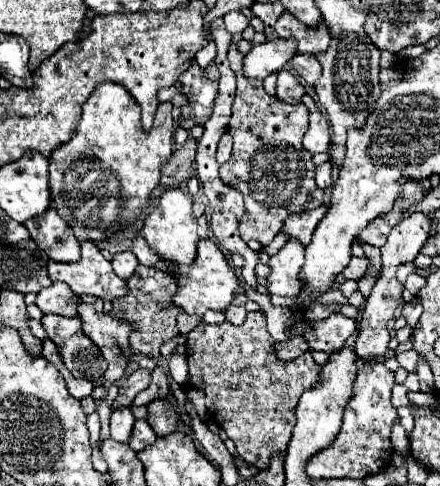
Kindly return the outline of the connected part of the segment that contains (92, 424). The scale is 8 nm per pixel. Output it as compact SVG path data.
M93 412L91 415L87 416L87 428L90 434L89 444L93 449L100 439L101 431L101 424L97 412Z

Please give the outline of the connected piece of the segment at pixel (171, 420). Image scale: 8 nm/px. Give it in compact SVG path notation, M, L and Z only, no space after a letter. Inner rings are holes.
M165 399L151 401L147 405L147 409L149 409L147 423L151 425L151 429L155 431L157 437L167 437L171 431L177 429L179 415L177 415L177 411Z

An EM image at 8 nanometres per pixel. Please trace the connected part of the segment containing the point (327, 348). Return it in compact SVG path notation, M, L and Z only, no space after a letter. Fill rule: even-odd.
M331 315L325 321L315 321L313 327L307 327L307 343L313 351L325 351L325 353L337 353L345 347L345 341L357 333L357 323L353 319L347 319L345 315Z

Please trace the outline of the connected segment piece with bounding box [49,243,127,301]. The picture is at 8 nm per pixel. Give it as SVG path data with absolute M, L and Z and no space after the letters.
M83 243L81 245L81 259L77 263L49 263L49 277L51 281L63 281L71 287L73 293L77 295L95 295L101 297L103 301L115 301L127 295L127 281L117 277L115 271L111 269L111 263L101 255L101 251L93 243Z

